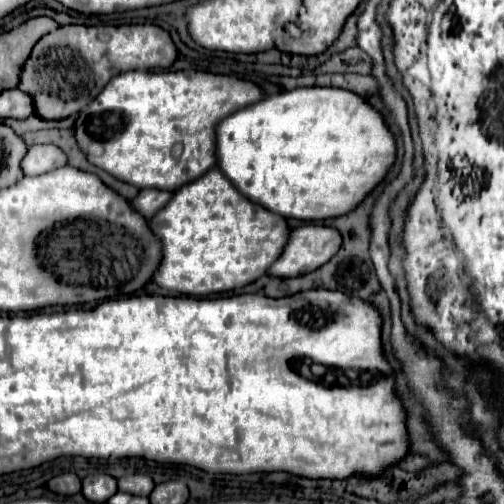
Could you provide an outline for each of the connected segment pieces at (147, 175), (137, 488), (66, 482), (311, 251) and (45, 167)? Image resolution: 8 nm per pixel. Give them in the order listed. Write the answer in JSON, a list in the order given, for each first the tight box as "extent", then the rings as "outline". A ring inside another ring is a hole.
[{"extent":[73,70,261,190],"outline":[[[199,70],[121,72],[77,114],[73,132],[87,160],[137,188],[179,190],[213,168],[213,126],[231,110],[261,98],[259,86],[235,76]]]},{"extent":[117,474,153,496],"outline":[[[129,474],[117,480],[119,490],[121,492],[129,492],[129,494],[141,494],[147,496],[153,490],[153,480],[147,474]]]},{"extent":[47,472,81,496],"outline":[[[65,472],[65,474],[59,474],[59,476],[51,478],[51,480],[47,482],[47,486],[49,486],[51,492],[69,496],[69,494],[77,494],[77,492],[81,490],[81,480],[79,480],[79,476],[73,474],[73,472]]]},{"extent":[267,224,341,278],"outline":[[[303,224],[293,228],[287,236],[287,244],[267,270],[269,276],[277,278],[295,278],[323,266],[341,246],[341,236],[329,226]]]},{"extent":[21,144,65,176],"outline":[[[33,144],[21,160],[21,170],[25,176],[45,174],[61,166],[65,166],[65,154],[53,144]]]}]

